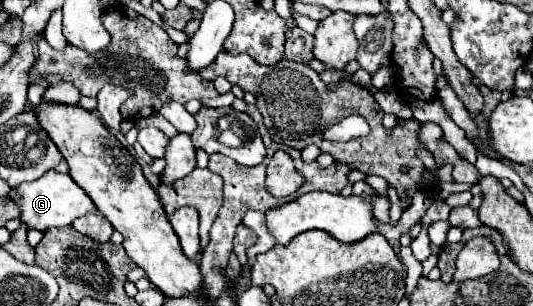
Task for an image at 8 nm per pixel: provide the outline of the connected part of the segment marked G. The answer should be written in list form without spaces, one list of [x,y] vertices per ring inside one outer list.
[[[56,170],[46,172],[44,176],[40,176],[34,182],[26,182],[20,184],[16,188],[18,194],[18,208],[20,208],[20,222],[30,230],[40,230],[46,232],[50,228],[62,228],[62,226],[70,226],[76,218],[80,218],[82,214],[88,214],[94,208],[94,202],[90,202],[90,196],[68,176],[68,174],[60,174]]]

